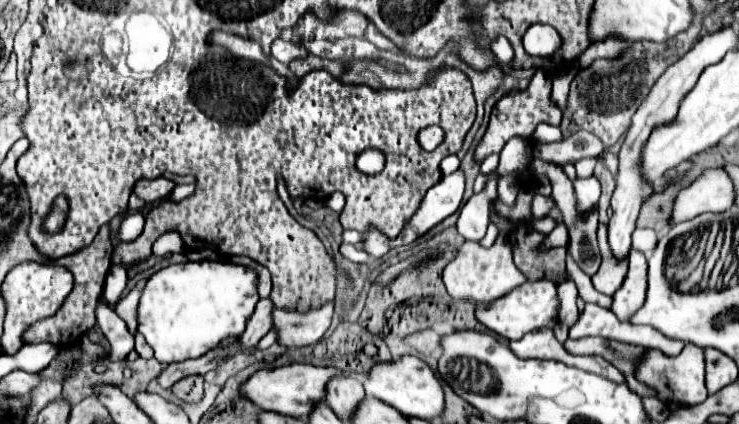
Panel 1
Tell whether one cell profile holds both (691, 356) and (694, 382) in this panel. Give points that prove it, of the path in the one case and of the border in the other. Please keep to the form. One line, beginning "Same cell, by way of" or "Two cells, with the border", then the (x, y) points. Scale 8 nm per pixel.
Same cell, by way of (686, 369)

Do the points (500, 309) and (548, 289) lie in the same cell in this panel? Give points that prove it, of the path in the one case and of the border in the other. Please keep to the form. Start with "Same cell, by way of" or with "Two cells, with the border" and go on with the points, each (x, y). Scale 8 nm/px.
Same cell, by way of (531, 311)

